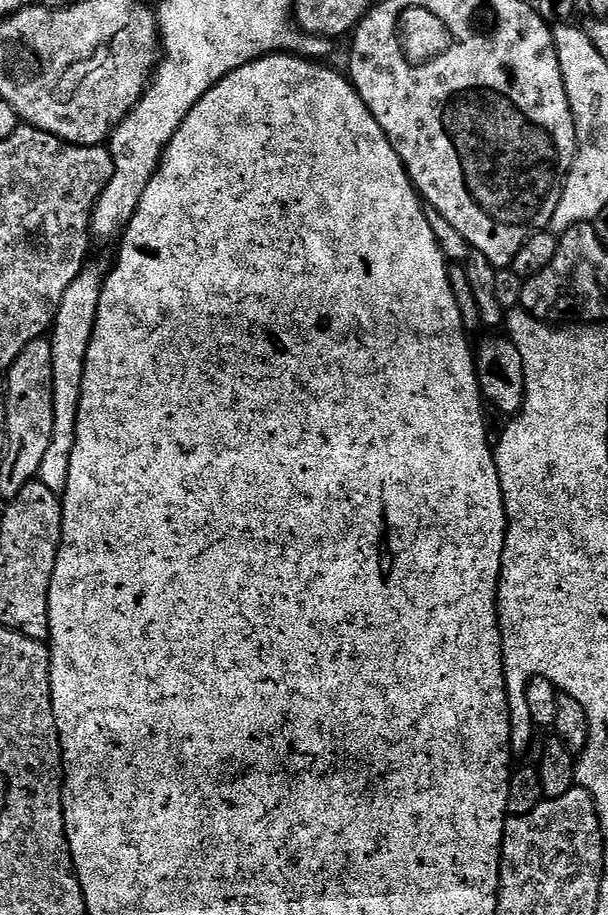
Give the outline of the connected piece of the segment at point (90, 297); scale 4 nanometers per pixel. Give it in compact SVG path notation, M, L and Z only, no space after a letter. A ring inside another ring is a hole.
M86 266L70 282L66 294L62 294L62 302L58 306L56 320L50 329L52 342L52 389L54 390L54 430L50 434L50 446L42 458L40 475L41 484L50 486L58 494L68 490L70 478L70 458L74 450L76 437L76 419L78 418L78 402L82 398L82 374L86 362L86 350L90 346L92 331L96 325L98 302L104 290L104 276L98 269Z

